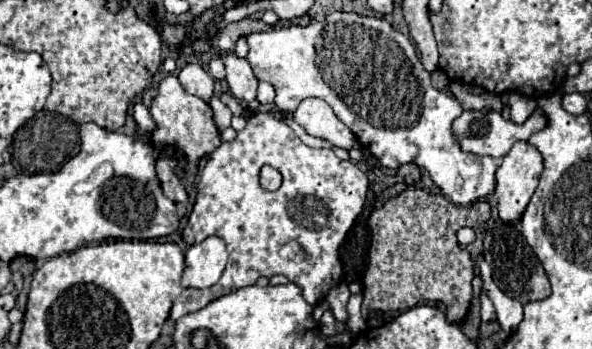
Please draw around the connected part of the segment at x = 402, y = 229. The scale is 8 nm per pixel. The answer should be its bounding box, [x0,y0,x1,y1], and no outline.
[363,185,491,325]

